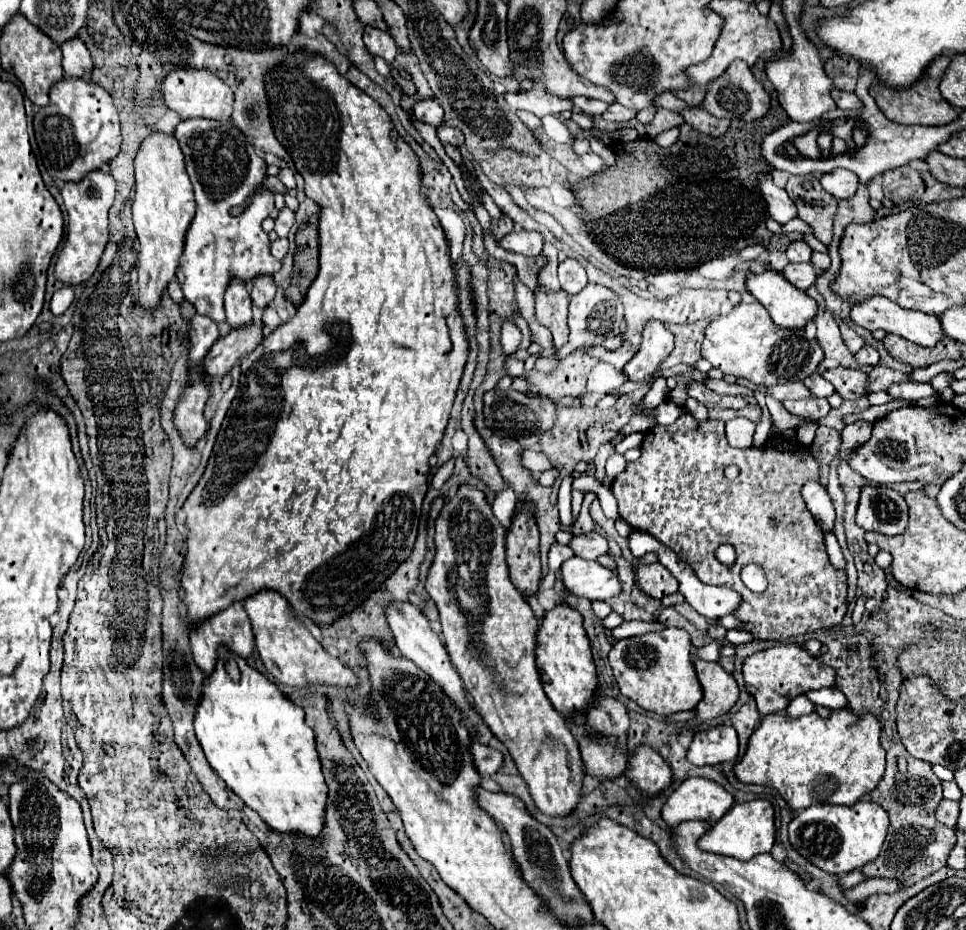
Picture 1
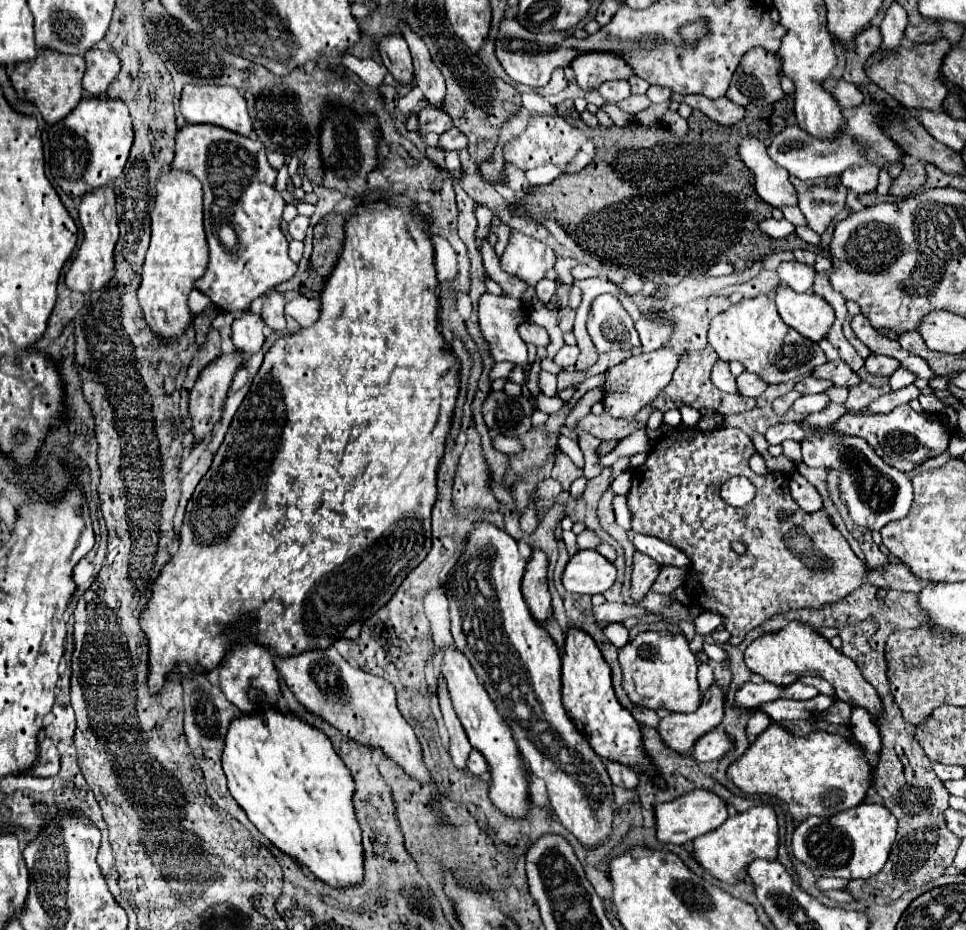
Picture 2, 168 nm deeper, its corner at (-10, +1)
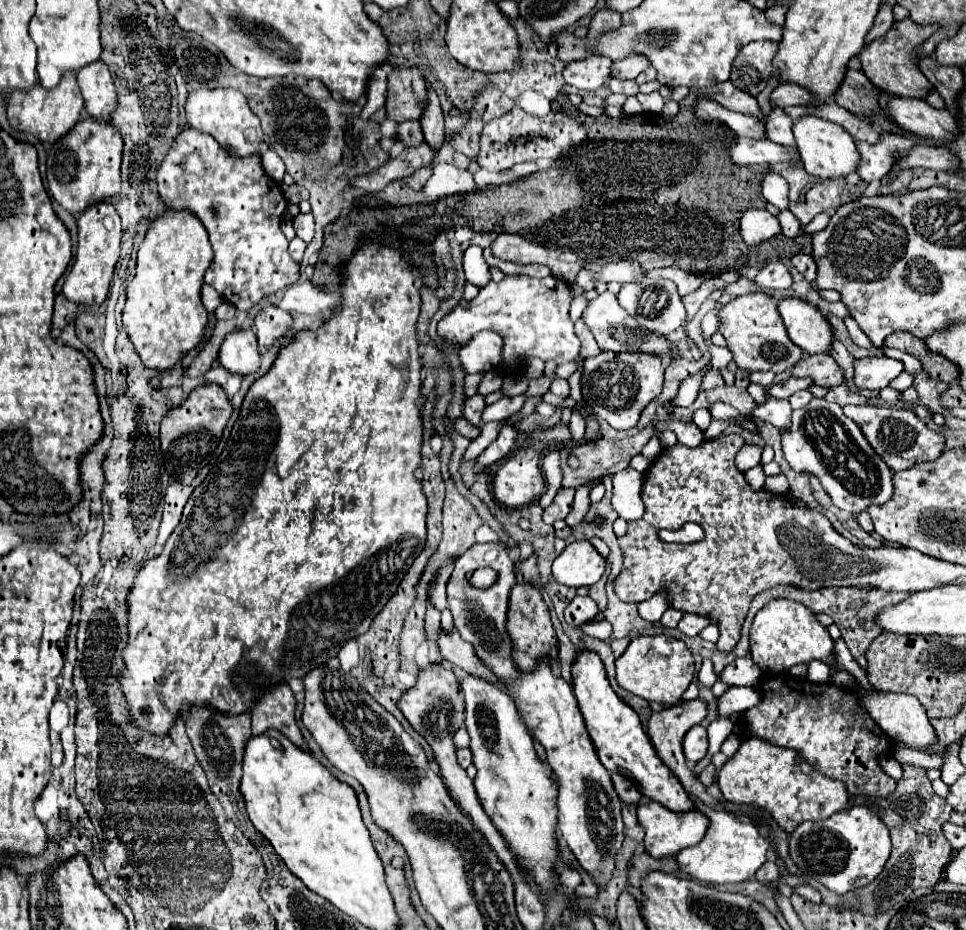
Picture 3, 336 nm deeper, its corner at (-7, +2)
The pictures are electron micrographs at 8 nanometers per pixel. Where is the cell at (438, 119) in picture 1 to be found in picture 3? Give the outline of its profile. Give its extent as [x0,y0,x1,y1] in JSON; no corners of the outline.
[395,121,423,147]

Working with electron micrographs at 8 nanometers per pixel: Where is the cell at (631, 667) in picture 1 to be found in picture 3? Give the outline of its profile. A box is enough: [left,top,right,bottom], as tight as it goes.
[615,635,693,705]

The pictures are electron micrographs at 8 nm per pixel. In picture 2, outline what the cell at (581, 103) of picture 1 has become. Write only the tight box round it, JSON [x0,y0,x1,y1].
[598,80,630,104]

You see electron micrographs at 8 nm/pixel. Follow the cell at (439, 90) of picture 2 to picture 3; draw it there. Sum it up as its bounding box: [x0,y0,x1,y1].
[421,87,445,151]

